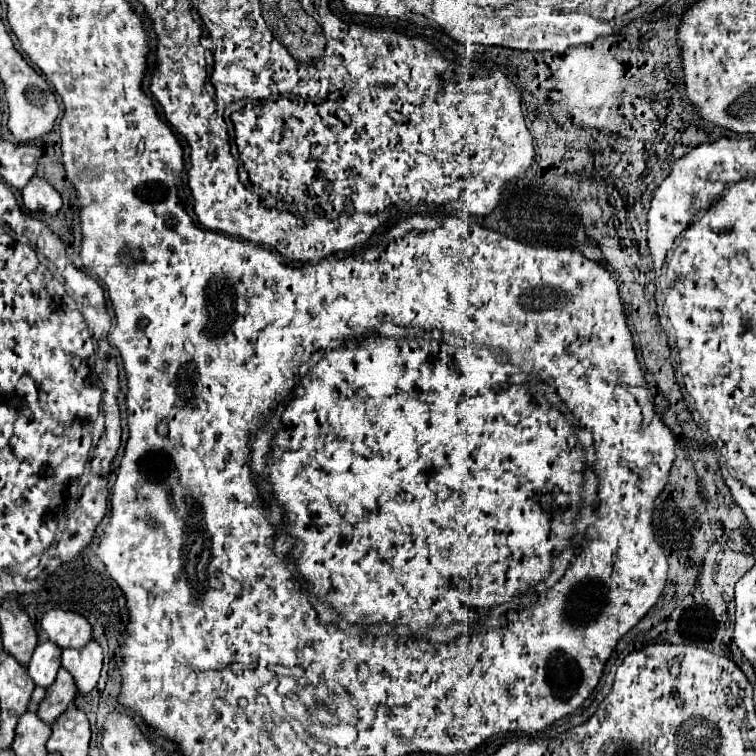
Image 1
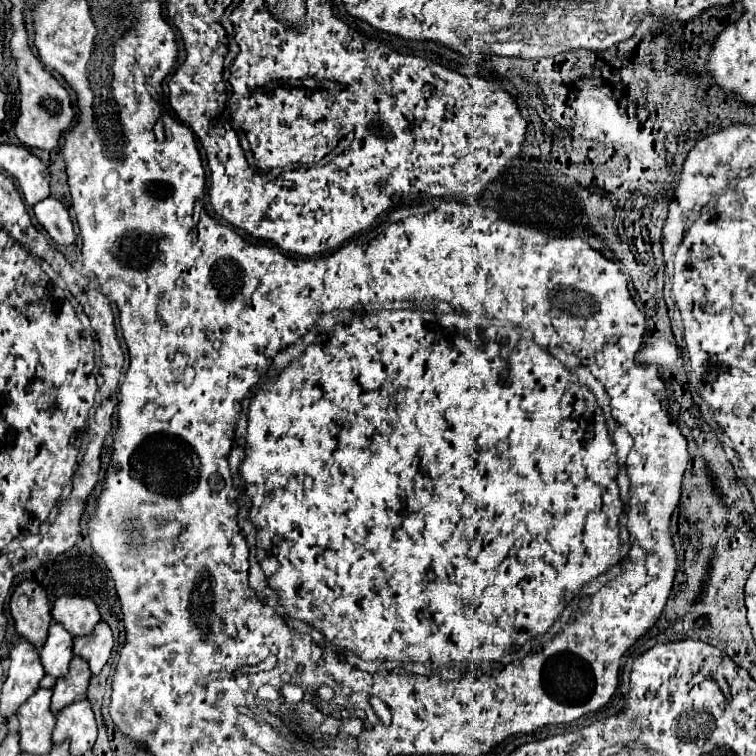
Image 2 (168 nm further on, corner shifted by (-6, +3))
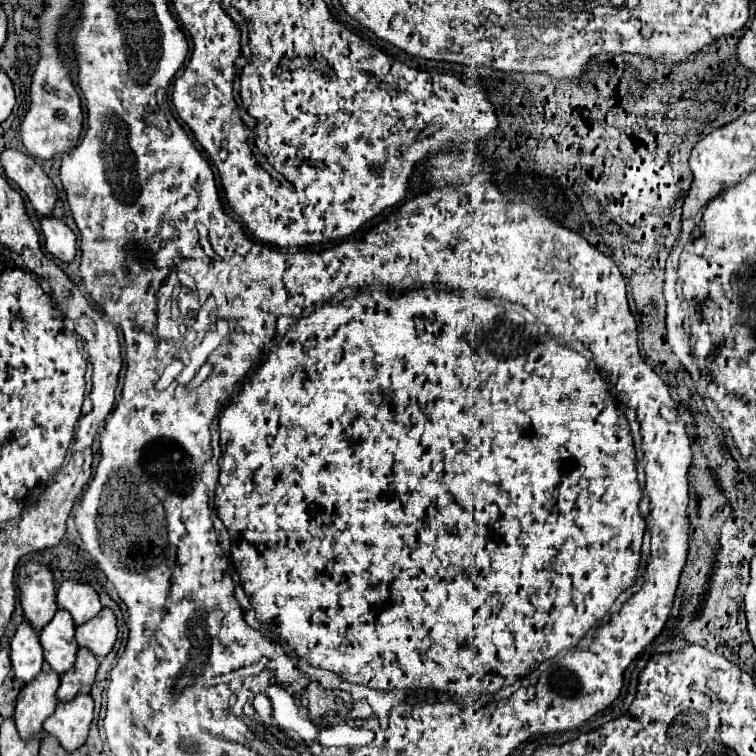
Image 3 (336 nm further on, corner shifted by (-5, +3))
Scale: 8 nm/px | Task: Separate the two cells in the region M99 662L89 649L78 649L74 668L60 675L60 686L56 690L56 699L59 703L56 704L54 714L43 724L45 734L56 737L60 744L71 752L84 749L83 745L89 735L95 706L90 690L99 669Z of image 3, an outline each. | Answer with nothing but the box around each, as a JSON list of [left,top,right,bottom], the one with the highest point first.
[[56,648,99,702],[43,691,94,751]]

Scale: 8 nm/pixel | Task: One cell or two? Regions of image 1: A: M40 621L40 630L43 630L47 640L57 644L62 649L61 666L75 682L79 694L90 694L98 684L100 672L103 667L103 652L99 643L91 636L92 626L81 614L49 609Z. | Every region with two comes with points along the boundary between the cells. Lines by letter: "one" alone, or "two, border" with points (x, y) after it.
A: two, border (92, 637), (81, 648), (65, 647), (62, 650)

